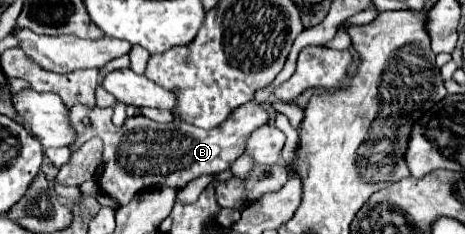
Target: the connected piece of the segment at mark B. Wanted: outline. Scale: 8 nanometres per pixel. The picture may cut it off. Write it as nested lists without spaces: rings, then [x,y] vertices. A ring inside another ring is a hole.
[[[251,101],[249,105],[243,105],[225,121],[225,125],[219,125],[217,129],[199,129],[195,125],[183,123],[175,119],[173,123],[155,123],[143,115],[129,117],[123,127],[115,127],[111,123],[111,109],[85,109],[83,105],[77,105],[71,109],[71,123],[75,131],[79,131],[81,143],[73,145],[71,151],[79,149],[89,135],[97,135],[103,139],[103,171],[99,175],[99,187],[109,193],[119,205],[123,201],[131,201],[137,191],[149,187],[149,185],[187,185],[189,181],[201,177],[201,175],[215,175],[225,169],[229,169],[235,159],[239,159],[245,153],[249,135],[269,123],[269,113],[265,107],[257,101]],[[83,119],[91,119],[91,127],[83,125]]]

